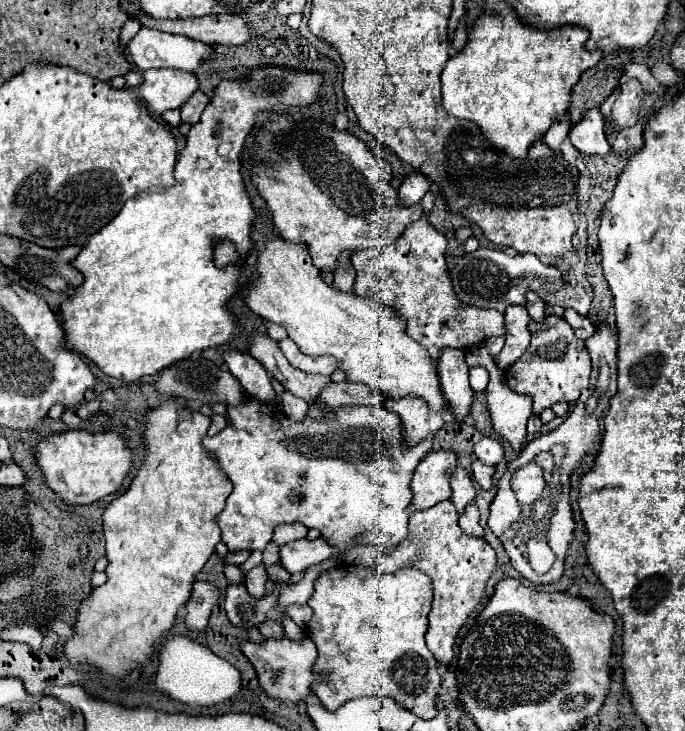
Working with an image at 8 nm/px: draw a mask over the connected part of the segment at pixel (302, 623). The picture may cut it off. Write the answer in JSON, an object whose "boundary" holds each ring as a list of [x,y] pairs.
{"boundary":[[[292,604],[292,606],[288,606],[288,614],[290,614],[290,618],[292,618],[300,628],[306,628],[306,624],[308,624],[310,618],[312,618],[312,608],[310,608],[310,606]]]}

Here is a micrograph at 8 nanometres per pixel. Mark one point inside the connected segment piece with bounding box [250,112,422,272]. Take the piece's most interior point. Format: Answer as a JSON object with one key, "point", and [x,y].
{"point":[323,187]}

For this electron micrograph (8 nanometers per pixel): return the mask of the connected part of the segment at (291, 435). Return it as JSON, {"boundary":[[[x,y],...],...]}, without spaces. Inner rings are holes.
{"boundary":[[[248,396],[238,406],[228,406],[228,414],[226,416],[228,416],[228,426],[220,434],[216,434],[214,438],[206,438],[204,446],[208,448],[208,452],[216,454],[216,460],[218,460],[220,468],[228,474],[228,478],[234,484],[234,490],[228,496],[228,502],[226,502],[224,510],[218,514],[218,526],[222,530],[222,542],[228,546],[230,552],[264,550],[266,544],[272,540],[274,528],[278,524],[290,524],[290,522],[300,522],[306,528],[320,530],[322,538],[330,546],[334,546],[334,548],[338,548],[342,552],[346,552],[348,548],[352,548],[356,544],[370,544],[370,546],[376,546],[380,550],[388,550],[388,548],[398,546],[402,542],[402,538],[408,534],[406,524],[408,524],[408,506],[410,506],[410,500],[412,500],[412,492],[410,492],[412,470],[428,454],[428,450],[432,450],[434,434],[430,434],[428,438],[424,438],[422,442],[418,442],[414,446],[406,446],[404,444],[404,434],[402,434],[402,422],[400,422],[396,412],[390,412],[384,406],[342,406],[342,408],[336,408],[336,412],[334,410],[328,412],[328,410],[322,410],[318,400],[310,402],[308,412],[306,412],[304,420],[300,420],[300,422],[294,422],[288,416],[284,416],[276,404],[266,404],[266,402],[262,402],[258,398],[252,398],[252,396]]]}

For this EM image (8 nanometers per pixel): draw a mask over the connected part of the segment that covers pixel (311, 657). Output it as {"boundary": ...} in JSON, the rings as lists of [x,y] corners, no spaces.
{"boundary":[[[278,638],[278,640],[264,640],[260,644],[256,642],[242,642],[240,644],[242,654],[252,662],[260,688],[270,696],[278,698],[282,702],[302,702],[308,694],[312,694],[310,686],[316,680],[322,680],[322,676],[312,674],[312,666],[316,662],[316,646],[304,638],[302,642],[292,642],[288,638]]]}

